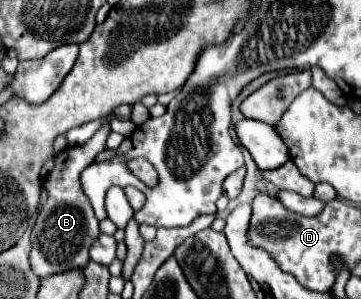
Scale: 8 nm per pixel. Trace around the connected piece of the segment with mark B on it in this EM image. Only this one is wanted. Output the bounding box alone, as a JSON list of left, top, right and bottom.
[30,123,110,277]

